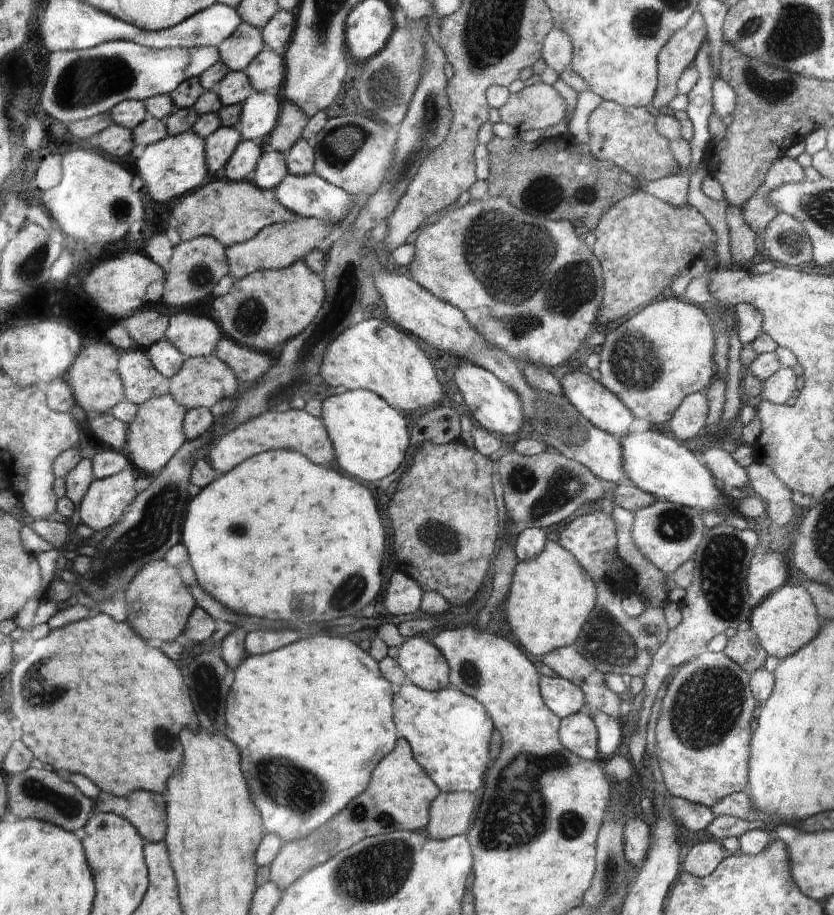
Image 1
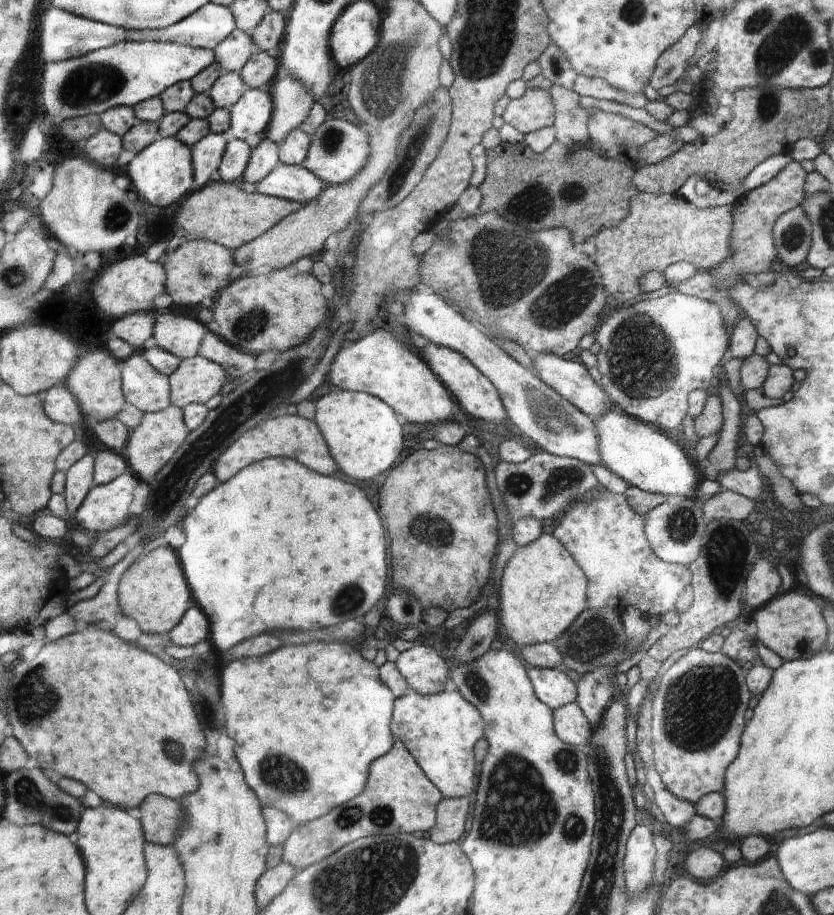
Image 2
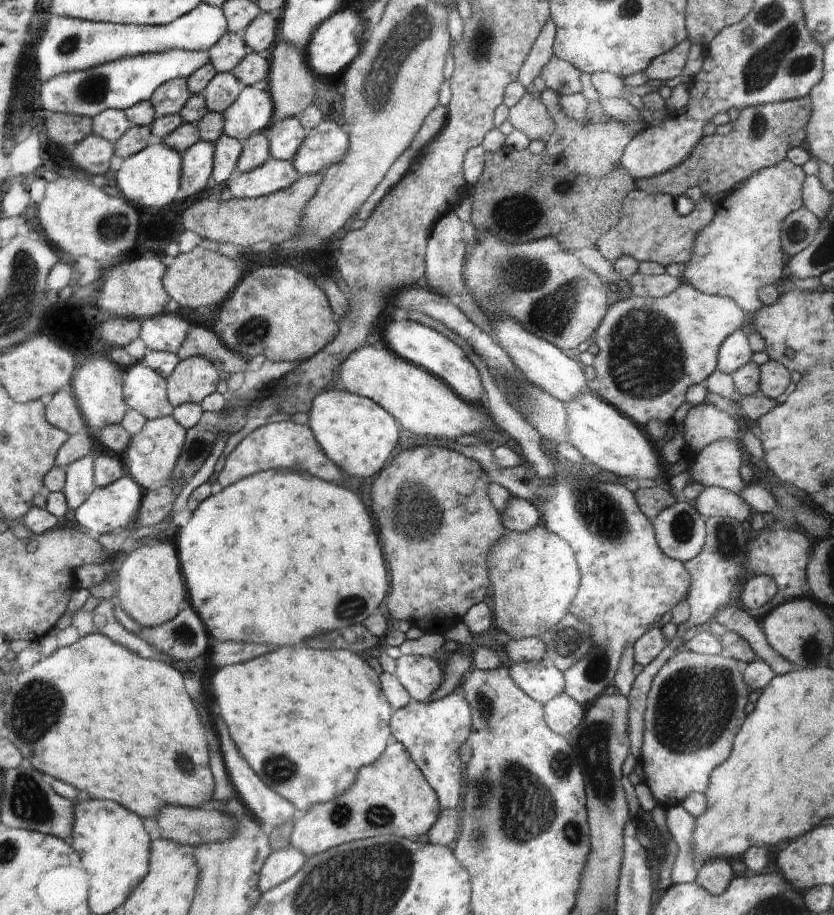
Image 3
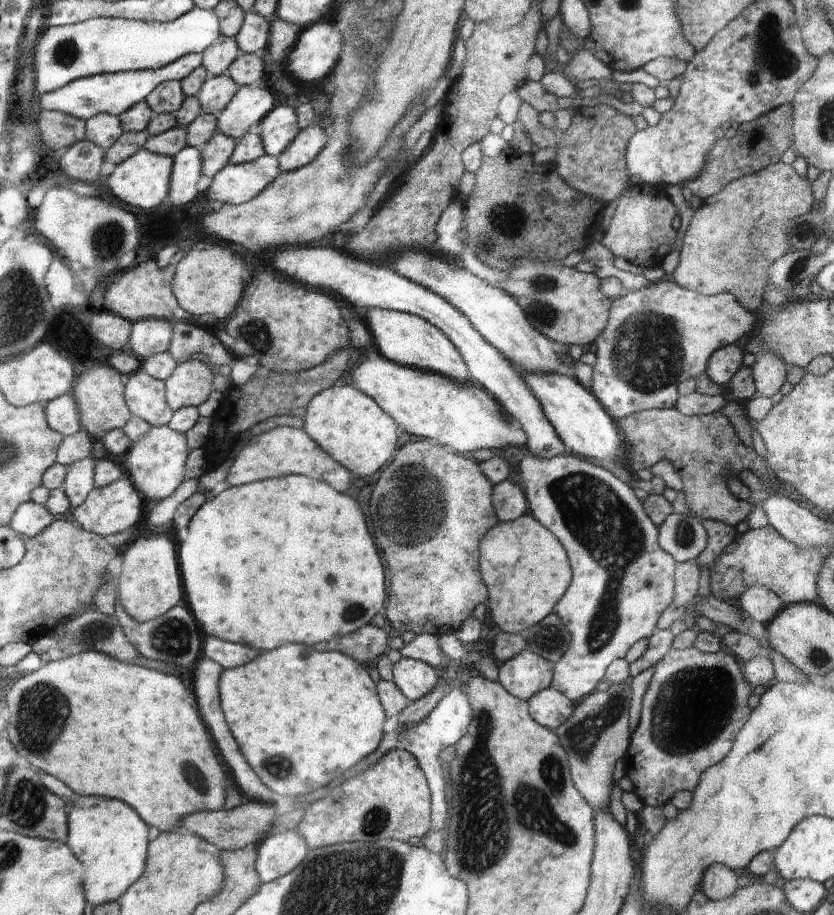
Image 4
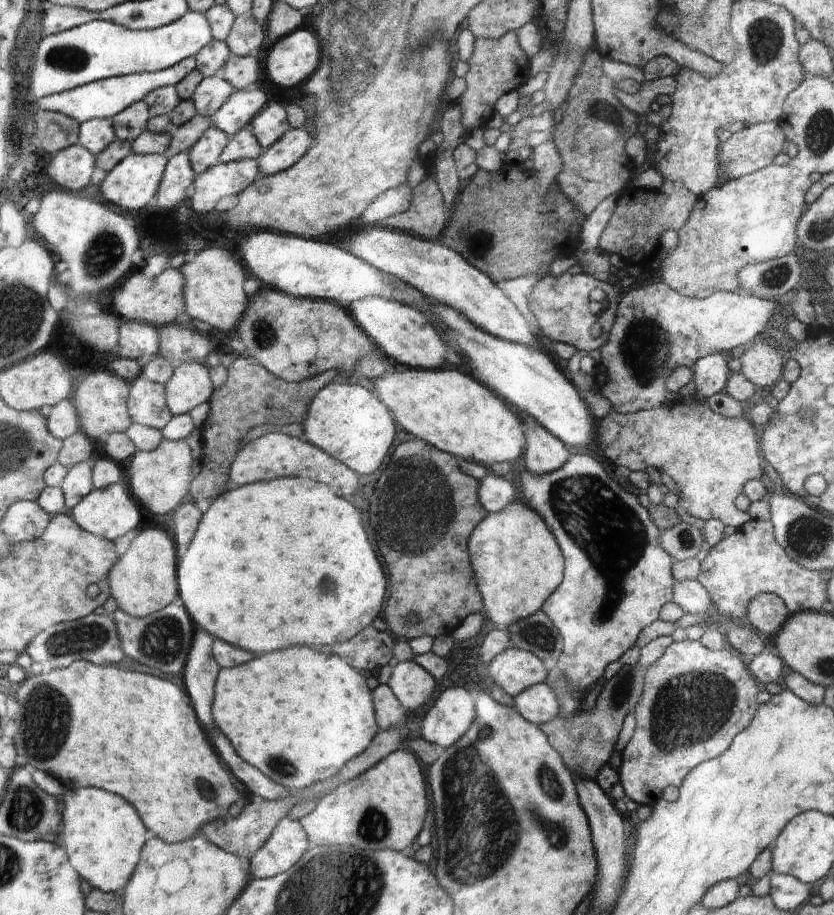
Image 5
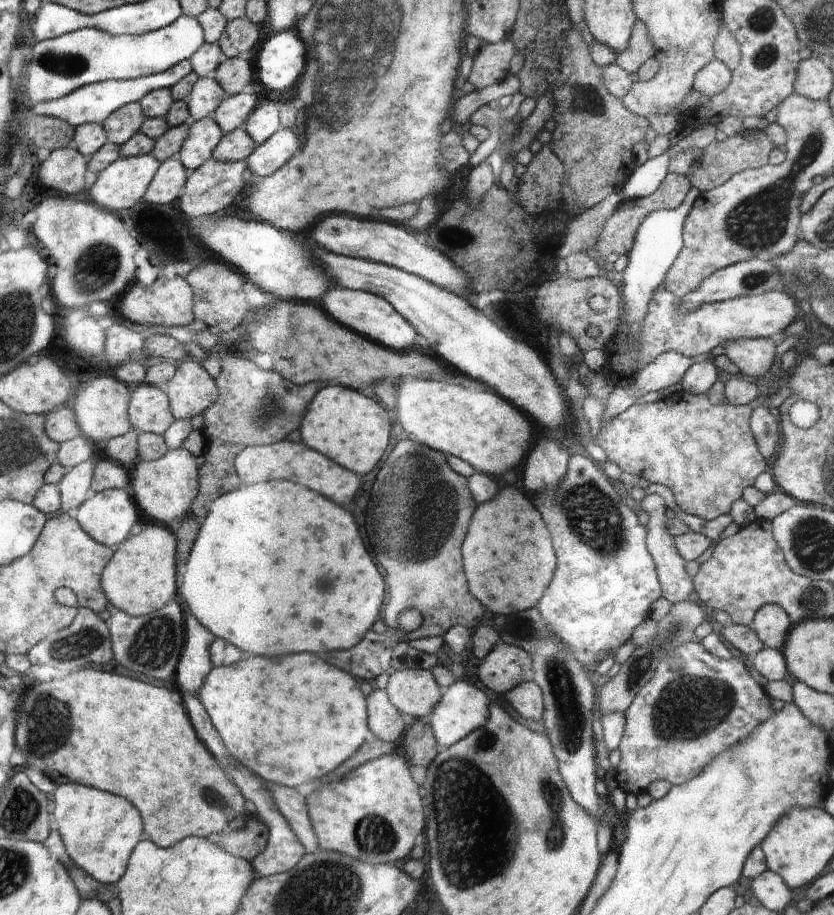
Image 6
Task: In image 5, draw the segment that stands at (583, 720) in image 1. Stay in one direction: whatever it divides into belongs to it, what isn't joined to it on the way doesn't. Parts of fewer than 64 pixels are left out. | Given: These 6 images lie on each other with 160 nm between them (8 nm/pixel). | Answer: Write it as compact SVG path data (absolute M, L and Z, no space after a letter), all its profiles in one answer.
M540 683L526 689L518 697L514 697L514 707L523 718L535 726L541 726L563 714L564 706L557 698L556 692L546 683Z

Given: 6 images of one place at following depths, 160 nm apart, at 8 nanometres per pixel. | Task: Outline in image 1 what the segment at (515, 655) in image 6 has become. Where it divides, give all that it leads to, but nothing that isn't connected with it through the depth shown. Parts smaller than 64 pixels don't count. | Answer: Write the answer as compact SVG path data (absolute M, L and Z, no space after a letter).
M544 675L540 686L544 702L560 718L570 717L586 706L583 690L568 679Z

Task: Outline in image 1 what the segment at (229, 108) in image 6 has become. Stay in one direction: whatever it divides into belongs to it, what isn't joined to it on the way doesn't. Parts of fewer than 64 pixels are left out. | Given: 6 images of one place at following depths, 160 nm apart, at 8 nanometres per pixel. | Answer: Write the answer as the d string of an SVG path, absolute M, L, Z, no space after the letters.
M254 93L241 105L241 113L237 125L243 141L264 138L275 128L280 114L282 98L266 93Z

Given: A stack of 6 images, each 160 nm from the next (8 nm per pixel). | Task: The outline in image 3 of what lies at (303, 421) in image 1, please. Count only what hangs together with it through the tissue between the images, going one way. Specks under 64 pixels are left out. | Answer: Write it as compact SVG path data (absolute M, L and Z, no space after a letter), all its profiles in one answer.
M281 421L260 426L241 440L228 455L223 470L218 474L218 482L223 487L227 487L243 478L270 469L304 472L324 481L337 482L337 484L340 484L340 478L342 478L340 467L328 458L311 427L291 421Z

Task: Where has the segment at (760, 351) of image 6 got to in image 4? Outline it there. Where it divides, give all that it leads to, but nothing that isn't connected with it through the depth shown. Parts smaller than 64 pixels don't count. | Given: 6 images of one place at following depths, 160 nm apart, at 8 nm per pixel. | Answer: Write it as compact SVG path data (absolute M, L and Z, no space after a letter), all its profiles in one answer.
M764 351L756 356L751 365L751 373L755 389L762 397L769 399L776 394L786 382L786 366L784 361L770 351Z

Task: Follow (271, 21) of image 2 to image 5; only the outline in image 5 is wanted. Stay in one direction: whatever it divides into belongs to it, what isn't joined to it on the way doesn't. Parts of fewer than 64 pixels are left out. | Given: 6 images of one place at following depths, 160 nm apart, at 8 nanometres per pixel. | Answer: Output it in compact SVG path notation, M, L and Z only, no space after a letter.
M252 14L235 16L229 35L225 40L231 54L240 57L255 54L264 42L264 32Z

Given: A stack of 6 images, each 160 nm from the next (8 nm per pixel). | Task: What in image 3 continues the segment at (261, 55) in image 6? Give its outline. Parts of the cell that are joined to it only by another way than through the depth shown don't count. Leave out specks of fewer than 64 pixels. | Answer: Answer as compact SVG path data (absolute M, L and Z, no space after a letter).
M346 7L327 18L316 30L316 34L314 34L314 38L306 50L306 60L313 72L320 74L320 76L326 76L326 78L342 72L348 64L351 64L352 58L358 56L360 36L362 36L362 20L354 12L354 8Z

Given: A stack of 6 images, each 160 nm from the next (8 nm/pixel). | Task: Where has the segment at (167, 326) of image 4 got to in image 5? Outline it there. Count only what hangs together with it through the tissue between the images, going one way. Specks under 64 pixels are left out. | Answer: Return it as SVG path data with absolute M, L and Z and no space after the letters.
M122 321L119 330L120 356L140 360L146 354L154 356L159 352L158 328L140 321Z

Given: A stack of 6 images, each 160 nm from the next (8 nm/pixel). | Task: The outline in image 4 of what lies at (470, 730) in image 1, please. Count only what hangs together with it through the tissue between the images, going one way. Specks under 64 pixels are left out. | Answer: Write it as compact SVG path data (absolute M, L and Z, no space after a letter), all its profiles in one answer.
M449 689L448 692L438 701L438 704L430 711L430 714L420 721L414 729L404 732L400 736L398 748L409 751L412 755L415 755L419 759L419 765L422 767L424 774L427 774L427 782L432 782L429 787L432 788L432 806L436 804L436 810L432 810L432 818L436 818L436 822L432 822L432 830L430 832L436 832L438 828L444 828L448 826L448 804L446 804L446 782L448 782L448 770L446 766L442 766L442 760L438 758L440 752L446 748L446 746L452 746L456 744L462 736L466 736L468 724L471 721L471 706L468 704L468 698L466 698L466 692L462 694L460 689Z

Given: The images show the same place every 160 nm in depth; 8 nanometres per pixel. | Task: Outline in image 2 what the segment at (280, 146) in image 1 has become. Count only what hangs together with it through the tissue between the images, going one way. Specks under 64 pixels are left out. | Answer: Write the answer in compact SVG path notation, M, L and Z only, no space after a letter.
M288 73L280 75L280 78L273 82L273 85L269 88L269 93L273 102L273 115L263 136L279 145L288 137L291 130L298 128L307 120L311 112L310 108L315 106L315 104L307 87Z

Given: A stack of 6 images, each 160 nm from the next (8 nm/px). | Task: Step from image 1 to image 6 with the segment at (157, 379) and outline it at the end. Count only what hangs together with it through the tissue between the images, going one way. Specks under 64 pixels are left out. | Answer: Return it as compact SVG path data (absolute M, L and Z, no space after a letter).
M145 382L136 386L130 402L130 422L138 434L163 435L175 419L165 391Z

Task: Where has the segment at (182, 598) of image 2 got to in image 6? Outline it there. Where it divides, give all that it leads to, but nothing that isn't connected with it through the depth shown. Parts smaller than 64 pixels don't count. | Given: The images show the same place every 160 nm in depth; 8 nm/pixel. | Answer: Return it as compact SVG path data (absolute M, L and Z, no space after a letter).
M144 524L142 530L132 535L119 546L110 564L102 574L102 585L107 598L120 611L141 617L170 603L176 592L176 570L174 570L176 540L164 528L156 524Z

